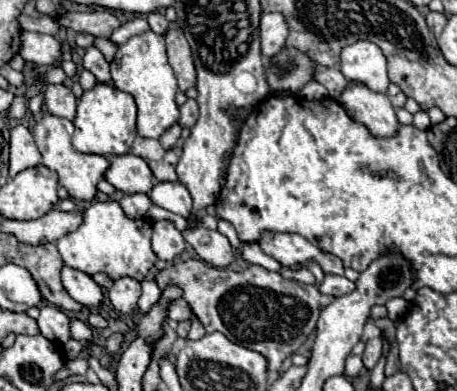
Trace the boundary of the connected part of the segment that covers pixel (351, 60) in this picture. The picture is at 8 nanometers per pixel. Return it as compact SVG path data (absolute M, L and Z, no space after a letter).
M370 41L346 45L340 55L340 71L348 81L362 83L376 93L386 93L390 85L386 57L382 55L380 47Z

